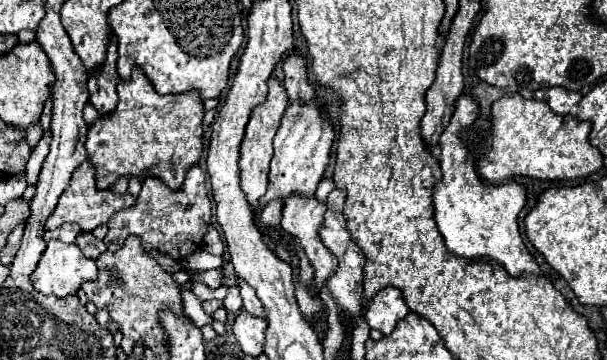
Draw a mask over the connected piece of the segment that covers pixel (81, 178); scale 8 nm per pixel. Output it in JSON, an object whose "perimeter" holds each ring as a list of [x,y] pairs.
{"perimeter":[[[84,162],[80,164],[74,172],[72,172],[72,178],[70,178],[70,184],[66,188],[66,192],[60,196],[58,204],[56,204],[56,210],[52,212],[52,216],[48,218],[48,222],[45,224],[46,230],[54,230],[58,226],[62,226],[64,222],[74,222],[78,224],[80,228],[84,230],[94,230],[96,226],[102,226],[102,224],[108,224],[108,220],[118,212],[118,210],[124,210],[124,208],[130,208],[134,204],[134,198],[130,194],[124,194],[124,196],[114,196],[112,190],[98,190],[96,188],[96,174],[94,174],[94,166],[92,162]]]}

